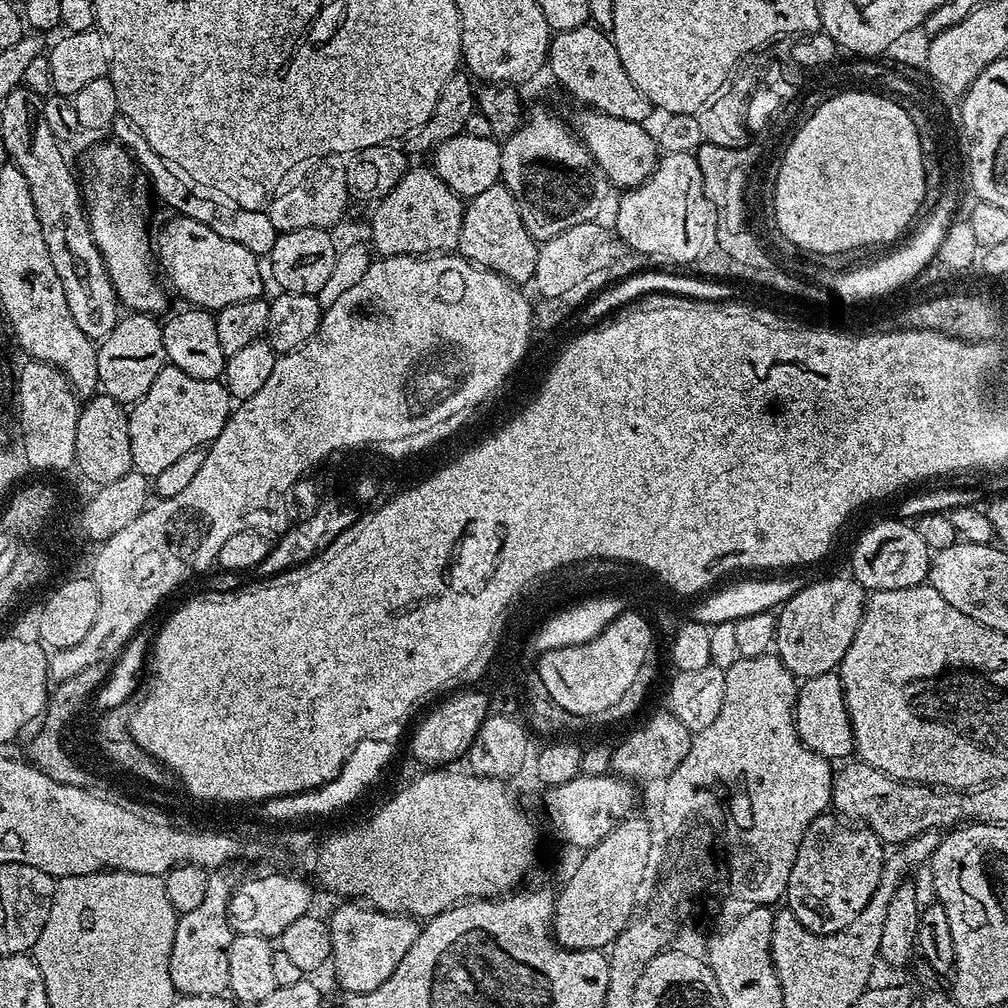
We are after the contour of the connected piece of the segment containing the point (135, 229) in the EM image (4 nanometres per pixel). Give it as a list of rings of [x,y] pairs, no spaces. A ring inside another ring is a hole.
[[[108,142],[94,145],[88,152],[84,173],[80,172],[78,176],[88,225],[121,305],[132,312],[160,314],[168,300],[154,272],[156,258],[148,232],[148,210],[152,199],[150,183],[140,165],[124,148],[120,156],[112,156],[112,160],[108,160],[108,156],[112,156]]]

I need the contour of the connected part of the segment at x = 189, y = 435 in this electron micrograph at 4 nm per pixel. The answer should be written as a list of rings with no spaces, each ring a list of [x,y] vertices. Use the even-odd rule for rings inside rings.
[[[167,363],[164,369],[154,378],[150,390],[144,397],[131,405],[128,412],[128,429],[130,430],[130,454],[132,455],[132,467],[147,478],[155,478],[166,470],[166,466],[178,462],[182,454],[190,454],[203,449],[212,443],[214,438],[226,426],[228,415],[234,407],[232,395],[224,387],[220,380],[203,380],[202,378],[190,378],[190,374],[182,374],[173,364]]]

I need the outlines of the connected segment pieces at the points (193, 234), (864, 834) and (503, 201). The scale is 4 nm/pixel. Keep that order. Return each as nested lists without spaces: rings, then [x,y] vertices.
[[[185,216],[172,218],[168,225],[160,232],[160,246],[158,242],[158,264],[168,275],[170,283],[176,287],[180,296],[188,299],[189,305],[203,308],[205,310],[219,310],[230,306],[234,302],[246,302],[247,300],[258,300],[265,295],[264,276],[260,273],[261,261],[246,246],[238,246],[238,242],[226,242],[210,226],[206,226],[197,220],[191,220]]]
[[[821,814],[814,817],[806,834],[802,834],[798,854],[794,858],[786,881],[787,909],[804,928],[816,935],[840,932],[847,924],[854,922],[854,918],[868,905],[874,890],[880,885],[886,859],[886,845],[871,828],[853,826],[841,819],[839,815],[828,815]]]
[[[503,183],[490,186],[490,190],[482,190],[482,194],[467,201],[458,252],[471,264],[488,268],[517,286],[524,286],[527,280],[529,283],[535,277],[538,262],[537,241],[526,230],[520,217],[518,202]]]

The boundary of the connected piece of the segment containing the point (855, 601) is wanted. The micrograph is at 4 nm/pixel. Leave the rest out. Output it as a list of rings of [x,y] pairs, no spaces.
[[[832,576],[801,587],[776,617],[775,655],[797,678],[826,674],[839,665],[864,617],[866,589],[855,580]]]

